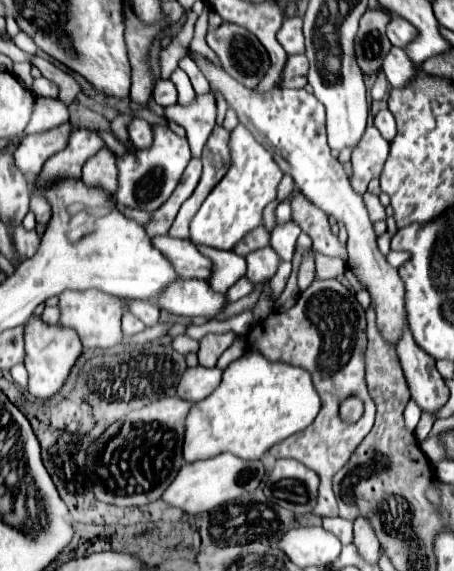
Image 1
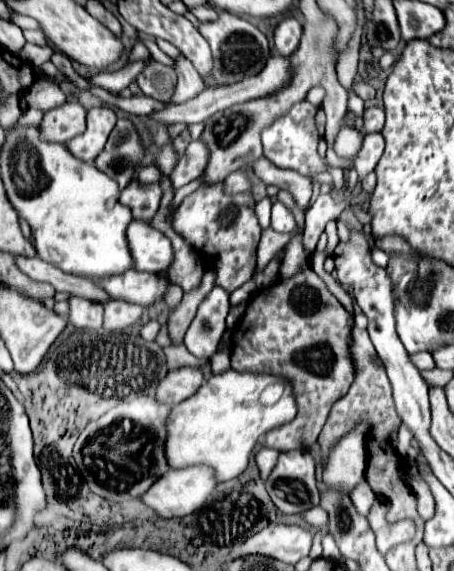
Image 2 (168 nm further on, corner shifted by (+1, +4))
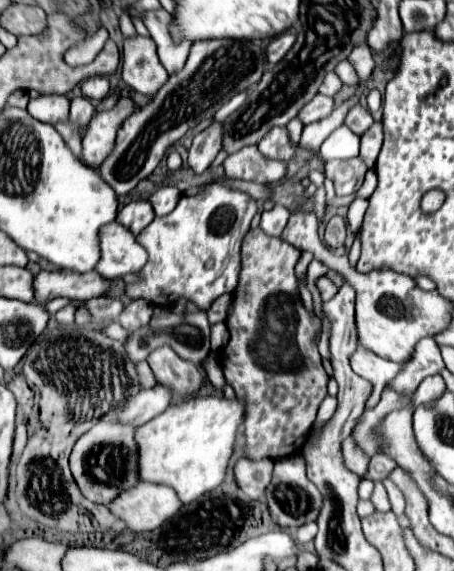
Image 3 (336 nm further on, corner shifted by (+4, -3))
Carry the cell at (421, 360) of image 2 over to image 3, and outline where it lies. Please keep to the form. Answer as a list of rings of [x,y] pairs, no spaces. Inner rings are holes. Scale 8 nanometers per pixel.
[[[359,345],[357,351],[351,355],[351,369],[373,385],[373,392],[365,405],[369,409],[379,402],[381,391],[397,377],[397,373],[403,369],[403,363],[383,359]]]

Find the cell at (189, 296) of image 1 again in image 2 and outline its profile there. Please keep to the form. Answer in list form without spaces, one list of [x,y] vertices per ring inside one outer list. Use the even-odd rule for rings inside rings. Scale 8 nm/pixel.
[[[126,270],[126,274],[118,274],[118,278],[102,278],[102,282],[94,284],[102,286],[102,290],[106,290],[112,298],[148,306],[164,298],[168,278],[160,278],[154,272]]]

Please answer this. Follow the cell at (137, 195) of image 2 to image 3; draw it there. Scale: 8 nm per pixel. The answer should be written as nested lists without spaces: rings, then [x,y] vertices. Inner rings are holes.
[[[137,199],[137,201],[127,203],[127,205],[119,211],[119,215],[117,215],[117,221],[119,221],[121,225],[125,225],[127,229],[131,229],[135,235],[141,233],[153,219],[155,219],[153,207],[151,207],[149,201],[145,201],[145,199]]]

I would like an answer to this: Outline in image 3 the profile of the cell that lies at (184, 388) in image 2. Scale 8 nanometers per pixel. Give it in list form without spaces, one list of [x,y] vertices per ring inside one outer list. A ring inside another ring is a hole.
[[[155,385],[153,389],[143,389],[131,397],[121,413],[121,421],[131,425],[143,425],[157,415],[161,415],[173,401],[173,389],[167,385]]]

